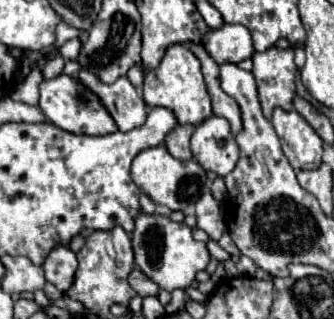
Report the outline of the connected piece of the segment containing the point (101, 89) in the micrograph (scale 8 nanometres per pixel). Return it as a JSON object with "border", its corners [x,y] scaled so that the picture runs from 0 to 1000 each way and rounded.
{"border":[[[240,219],[234,226],[240,263],[269,276],[311,326],[311,339],[329,351],[341,382],[353,389],[359,414],[383,414],[395,401],[413,401],[437,376],[437,326],[389,263],[377,238],[353,245],[341,263],[305,263],[275,238],[269,226]]]}

